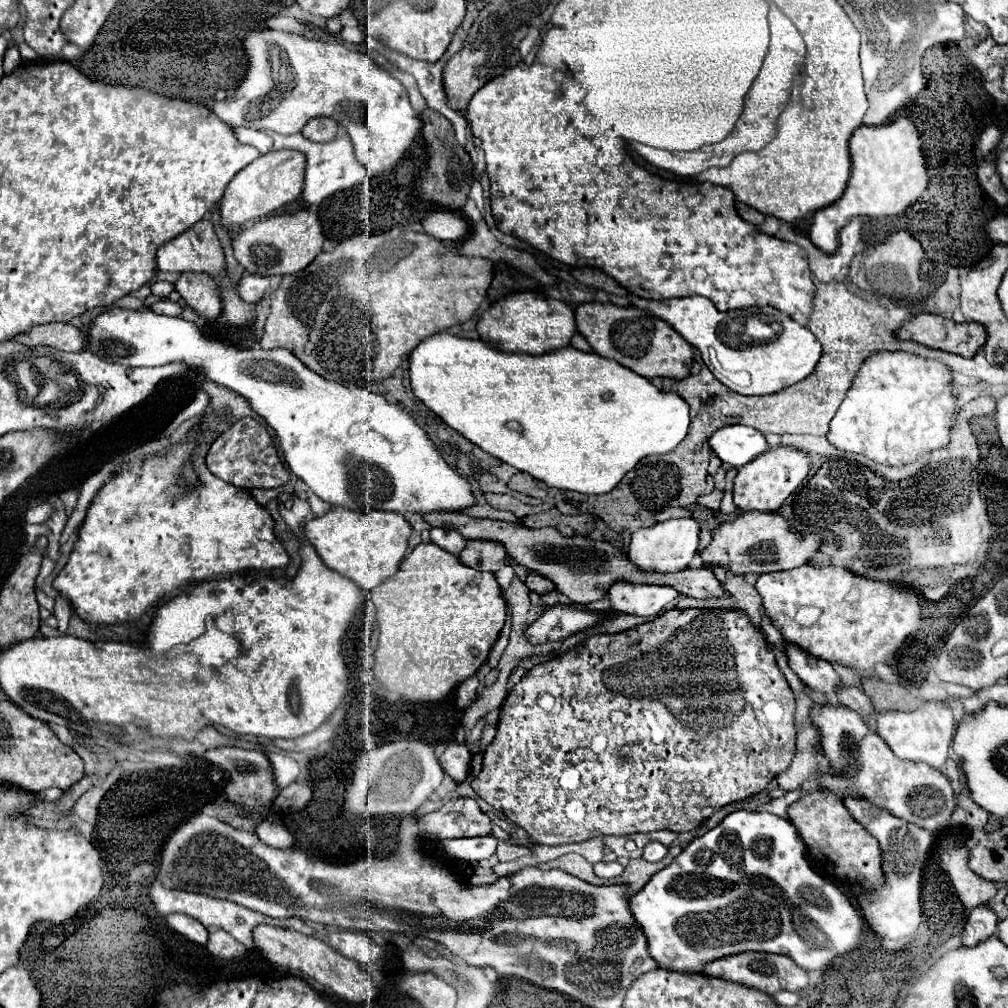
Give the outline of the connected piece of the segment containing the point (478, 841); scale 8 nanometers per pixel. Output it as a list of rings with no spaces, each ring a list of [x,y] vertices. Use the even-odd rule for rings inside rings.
[[[479,836],[479,838],[455,838],[445,840],[445,854],[449,858],[467,860],[467,862],[479,862],[495,854],[497,838],[493,836]]]

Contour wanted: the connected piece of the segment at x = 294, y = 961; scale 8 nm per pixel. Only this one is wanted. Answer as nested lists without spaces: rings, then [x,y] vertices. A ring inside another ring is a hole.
[[[261,924],[255,928],[253,938],[255,938],[255,948],[269,962],[291,968],[291,970],[299,970],[301,974],[315,978],[317,982],[321,982],[325,988],[333,990],[337,996],[341,996],[347,1002],[369,1002],[377,994],[375,982],[369,978],[369,974],[361,968],[361,964],[357,960],[335,952],[327,942],[323,942],[315,936],[307,936],[301,932]]]

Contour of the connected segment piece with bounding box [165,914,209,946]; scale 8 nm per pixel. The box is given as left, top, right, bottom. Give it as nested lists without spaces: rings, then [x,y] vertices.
[[[169,914],[165,920],[167,920],[169,928],[183,934],[192,942],[202,946],[207,944],[209,933],[203,924],[197,922],[195,918],[189,918],[187,914]]]

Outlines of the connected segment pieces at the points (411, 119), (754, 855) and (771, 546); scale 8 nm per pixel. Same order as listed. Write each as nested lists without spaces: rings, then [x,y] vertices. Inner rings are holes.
[[[253,30],[247,34],[243,48],[249,56],[249,70],[245,80],[237,90],[227,92],[227,98],[215,102],[213,112],[233,128],[249,126],[259,130],[273,130],[279,134],[297,134],[303,126],[315,116],[331,116],[339,124],[345,126],[351,142],[355,146],[357,160],[367,168],[369,176],[383,174],[393,168],[399,160],[405,158],[405,152],[415,142],[421,130],[421,118],[411,108],[407,90],[403,84],[393,78],[383,68],[377,68],[369,56],[357,50],[349,50],[343,44],[331,44],[317,38],[293,36],[277,30]],[[271,92],[275,92],[275,100],[271,100]]]
[[[737,810],[689,846],[649,884],[629,898],[631,916],[647,936],[647,948],[657,966],[677,972],[703,972],[711,960],[741,952],[773,952],[789,956],[805,970],[825,968],[835,956],[853,952],[861,944],[865,920],[851,906],[843,890],[821,878],[805,860],[805,844],[787,818],[769,812]]]
[[[743,512],[735,520],[729,520],[721,524],[713,532],[711,544],[701,552],[703,562],[707,564],[719,564],[735,574],[765,574],[775,570],[789,570],[803,564],[809,564],[809,560],[819,552],[823,544],[823,538],[815,532],[797,532],[791,522],[787,522],[781,514],[773,512]]]

